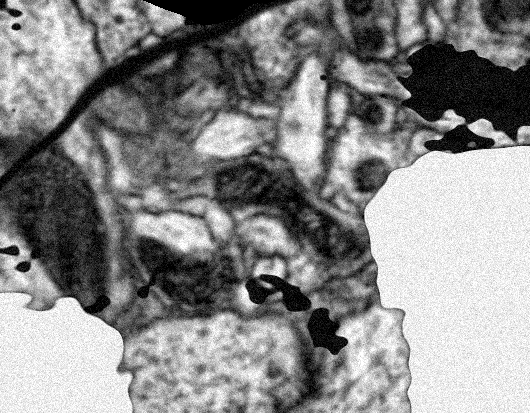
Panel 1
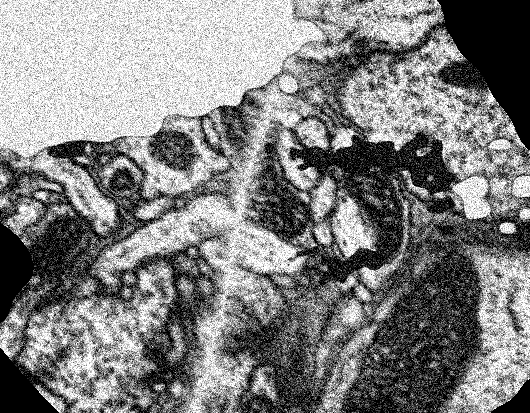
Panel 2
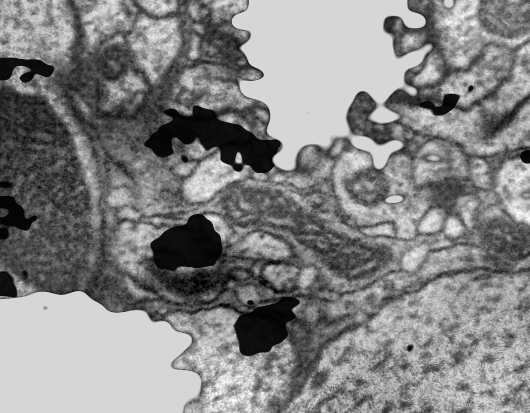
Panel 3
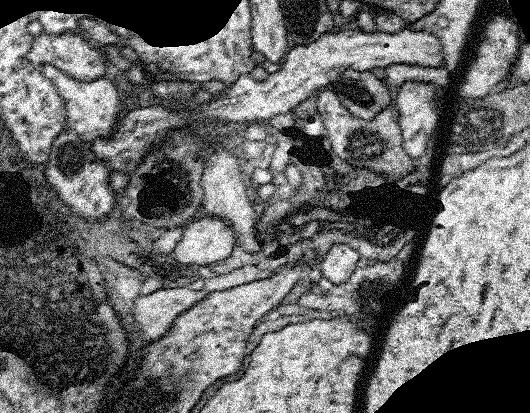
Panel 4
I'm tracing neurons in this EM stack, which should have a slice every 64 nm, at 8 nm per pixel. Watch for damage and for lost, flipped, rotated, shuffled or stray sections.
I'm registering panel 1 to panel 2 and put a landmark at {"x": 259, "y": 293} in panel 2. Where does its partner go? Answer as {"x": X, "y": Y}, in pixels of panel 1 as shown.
{"x": 191, "y": 112}

